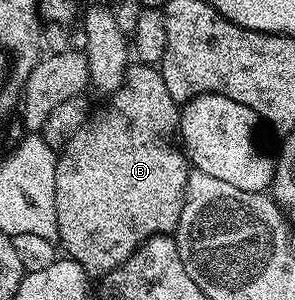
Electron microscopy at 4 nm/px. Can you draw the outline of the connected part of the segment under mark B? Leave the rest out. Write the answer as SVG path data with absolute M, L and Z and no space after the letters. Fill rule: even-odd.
M141 63L131 64L126 70L126 80L115 93L109 94L107 101L110 102L98 114L95 112L82 126L82 129L76 131L76 135L72 135L72 139L68 139L66 146L58 153L58 166L56 167L57 244L69 260L80 263L80 267L84 267L86 274L94 279L101 279L113 269L119 269L142 246L143 241L147 241L150 237L170 235L177 230L182 208L186 202L186 184L192 172L192 166L186 160L185 152L176 144L180 116L179 102L174 101L172 95L168 95L168 87L164 87L162 74L155 66Z

